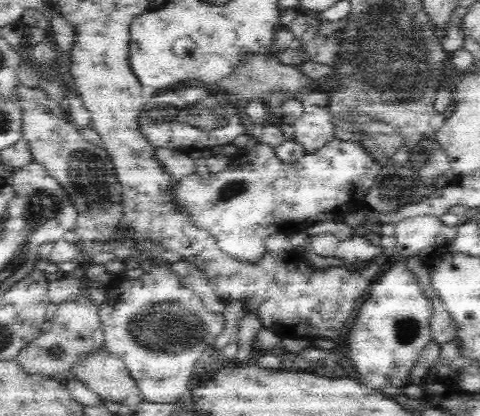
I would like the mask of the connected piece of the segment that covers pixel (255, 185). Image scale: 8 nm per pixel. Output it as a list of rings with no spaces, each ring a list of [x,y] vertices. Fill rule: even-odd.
[[[334,138],[322,149],[306,153],[296,139],[286,139],[276,148],[261,142],[248,151],[229,153],[227,166],[222,171],[212,177],[197,174],[184,177],[176,183],[176,192],[182,204],[193,213],[193,219],[218,238],[222,250],[241,260],[257,260],[270,234],[296,232],[314,223],[342,219],[346,213],[364,204],[380,168],[378,163],[371,161],[361,145],[352,141]]]

